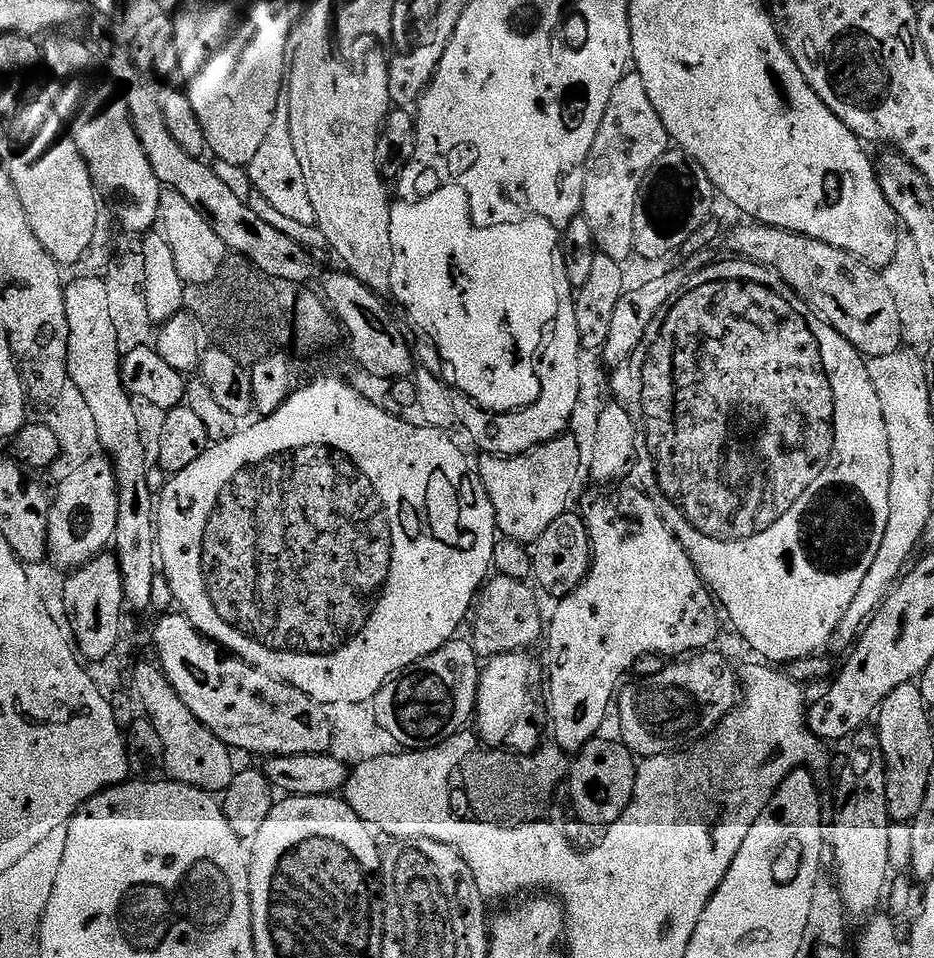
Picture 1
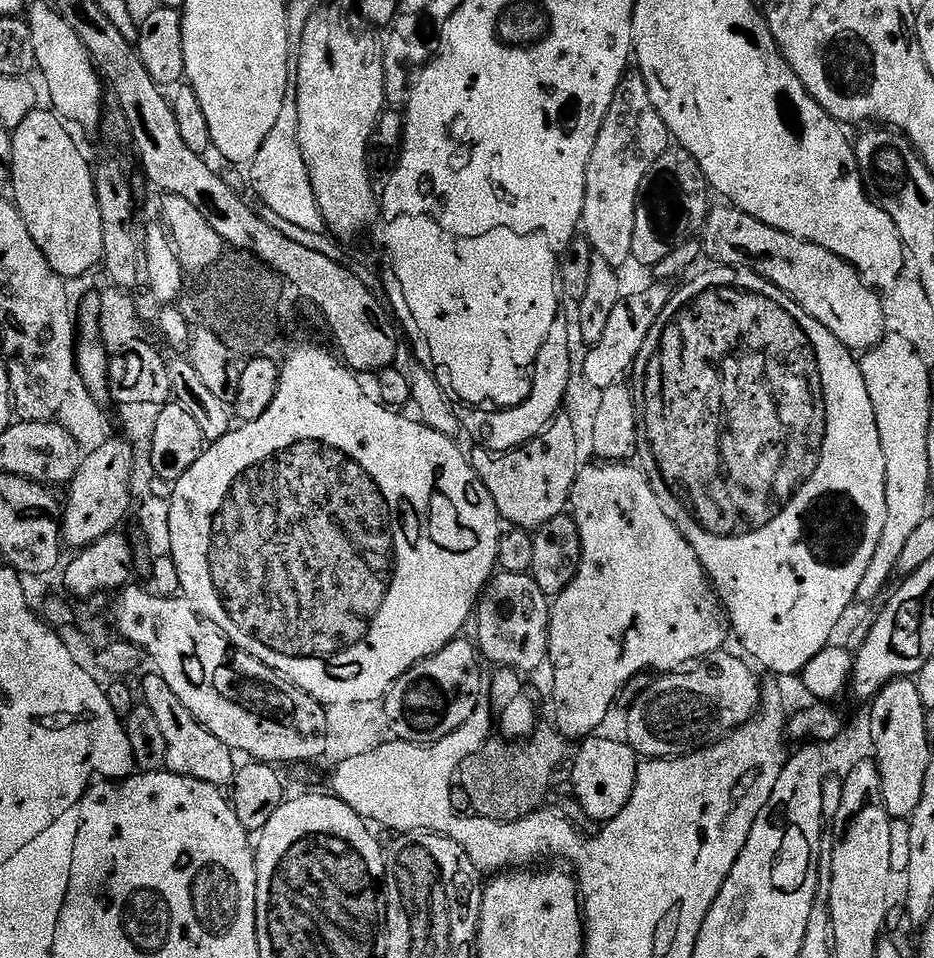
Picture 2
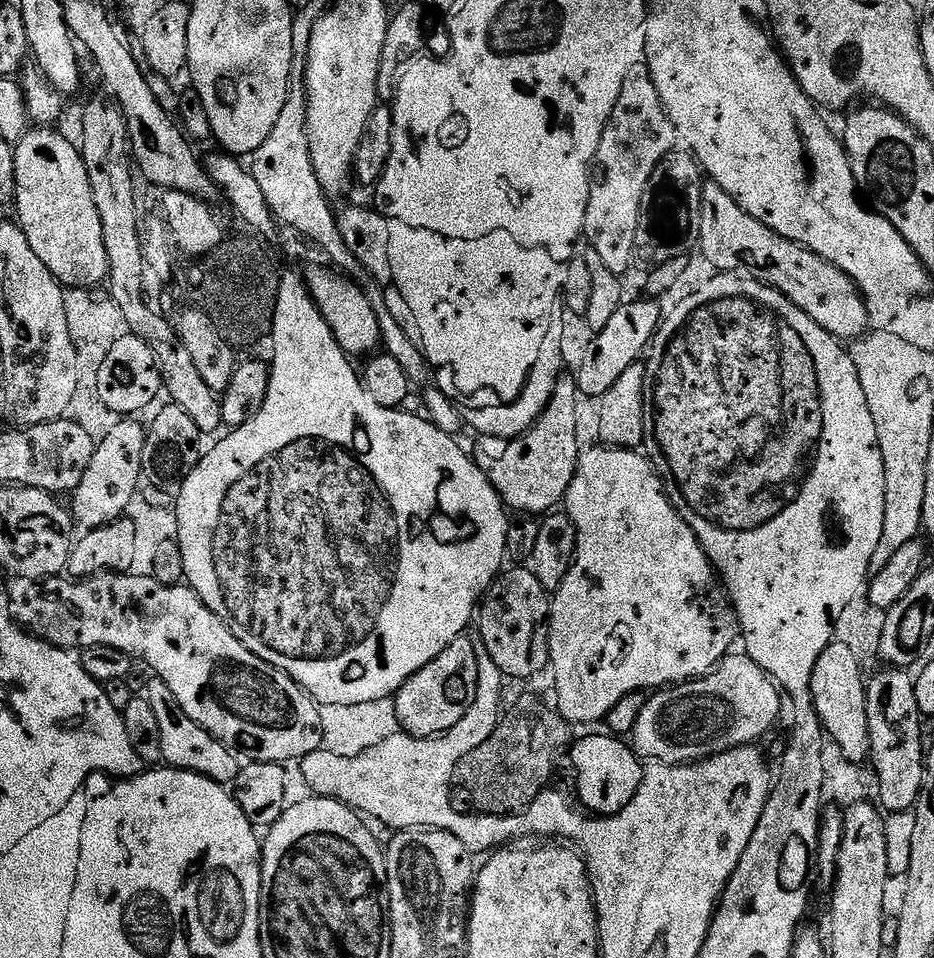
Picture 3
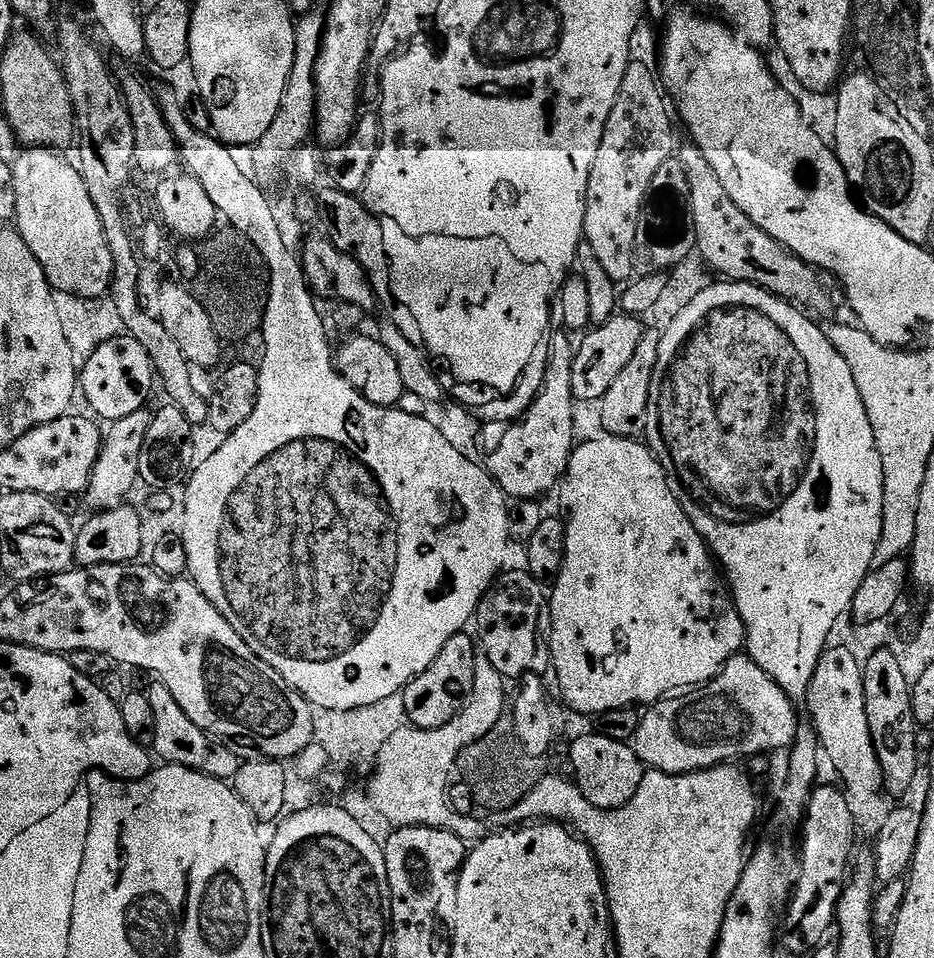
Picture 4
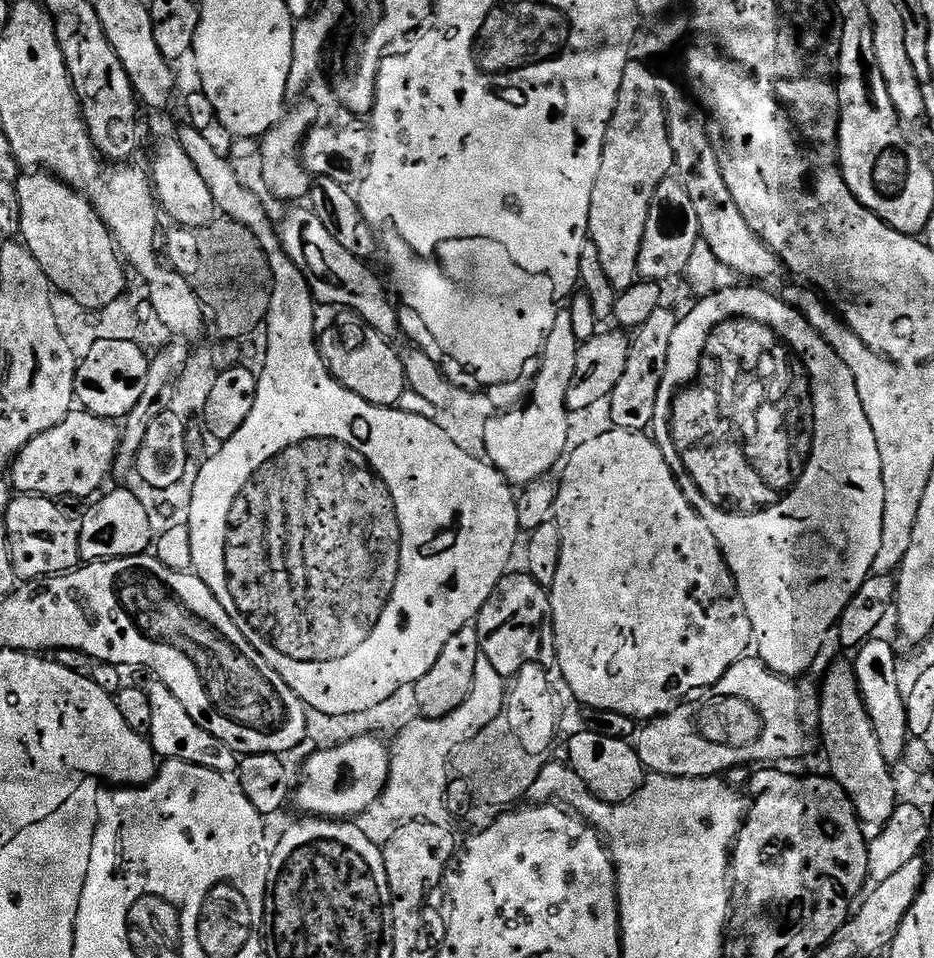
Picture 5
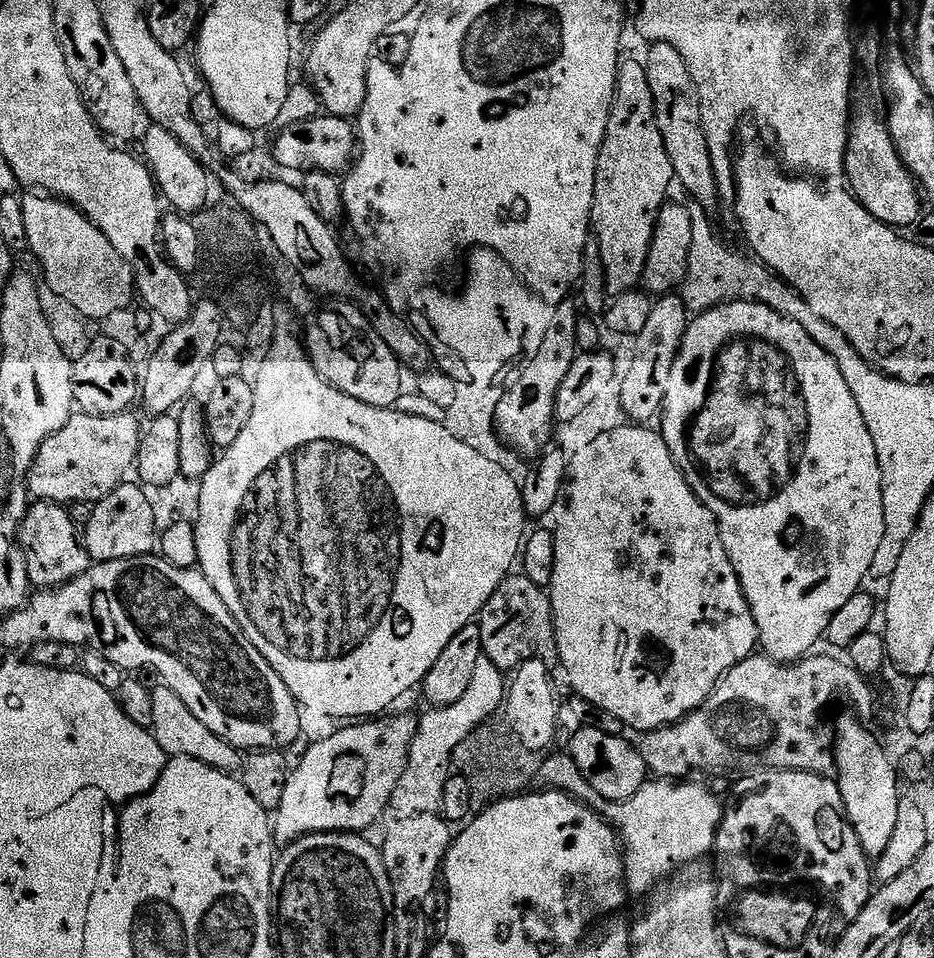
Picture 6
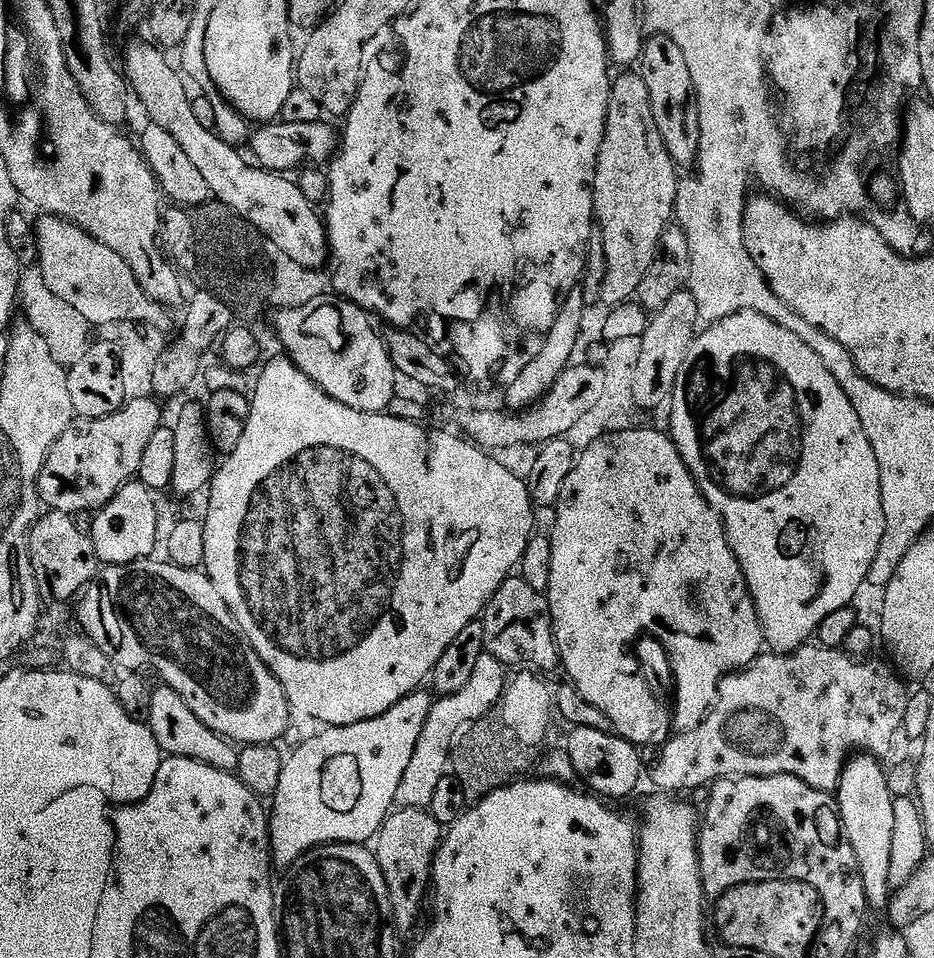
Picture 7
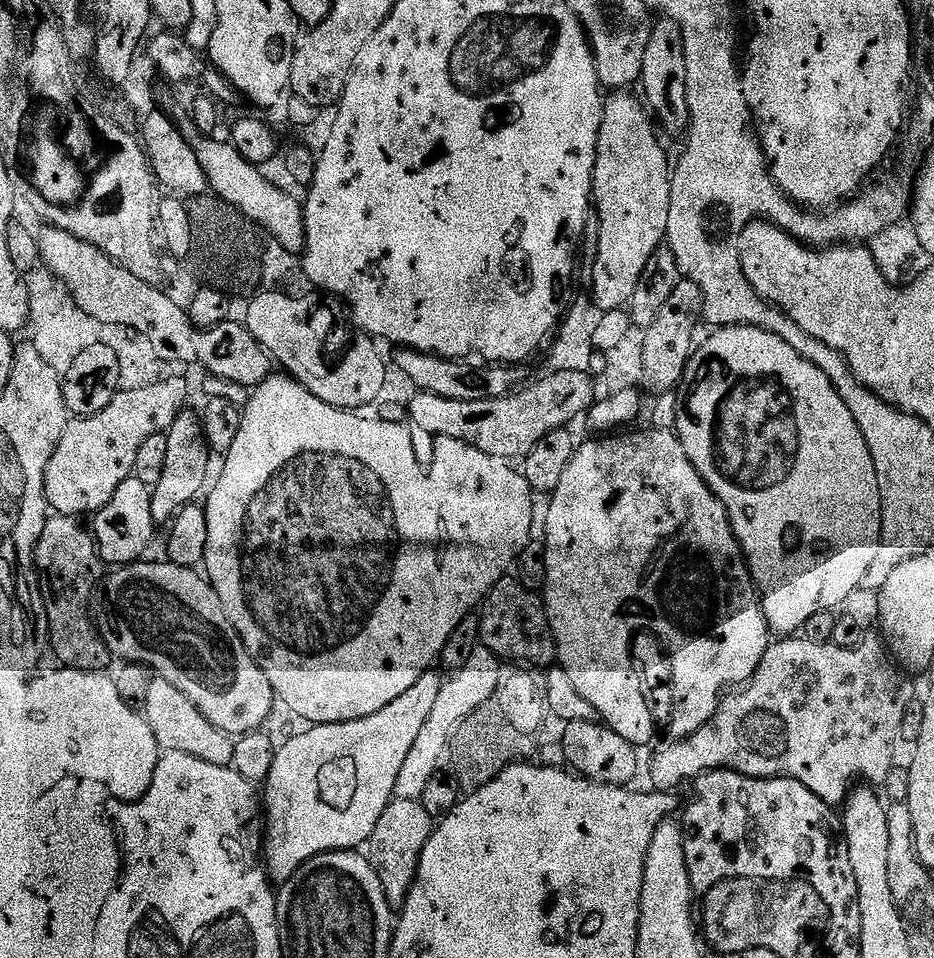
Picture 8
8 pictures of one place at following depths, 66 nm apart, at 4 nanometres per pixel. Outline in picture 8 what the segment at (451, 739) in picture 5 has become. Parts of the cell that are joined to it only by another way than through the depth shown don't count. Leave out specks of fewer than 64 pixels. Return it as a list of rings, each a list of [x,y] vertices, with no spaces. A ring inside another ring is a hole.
[[[481,646],[474,650],[474,654],[470,654],[470,662],[466,662],[466,666],[455,669],[449,675],[452,677],[444,680],[436,703],[430,710],[430,718],[426,718],[410,750],[410,755],[406,757],[406,762],[398,773],[395,799],[419,800],[420,795],[426,790],[426,782],[430,782],[430,778],[434,778],[434,774],[441,767],[440,759],[443,756],[445,759],[452,733],[470,714],[474,714],[474,710],[478,710],[478,706],[494,694],[498,686],[498,678],[501,677],[501,670],[500,658],[488,648]]]

